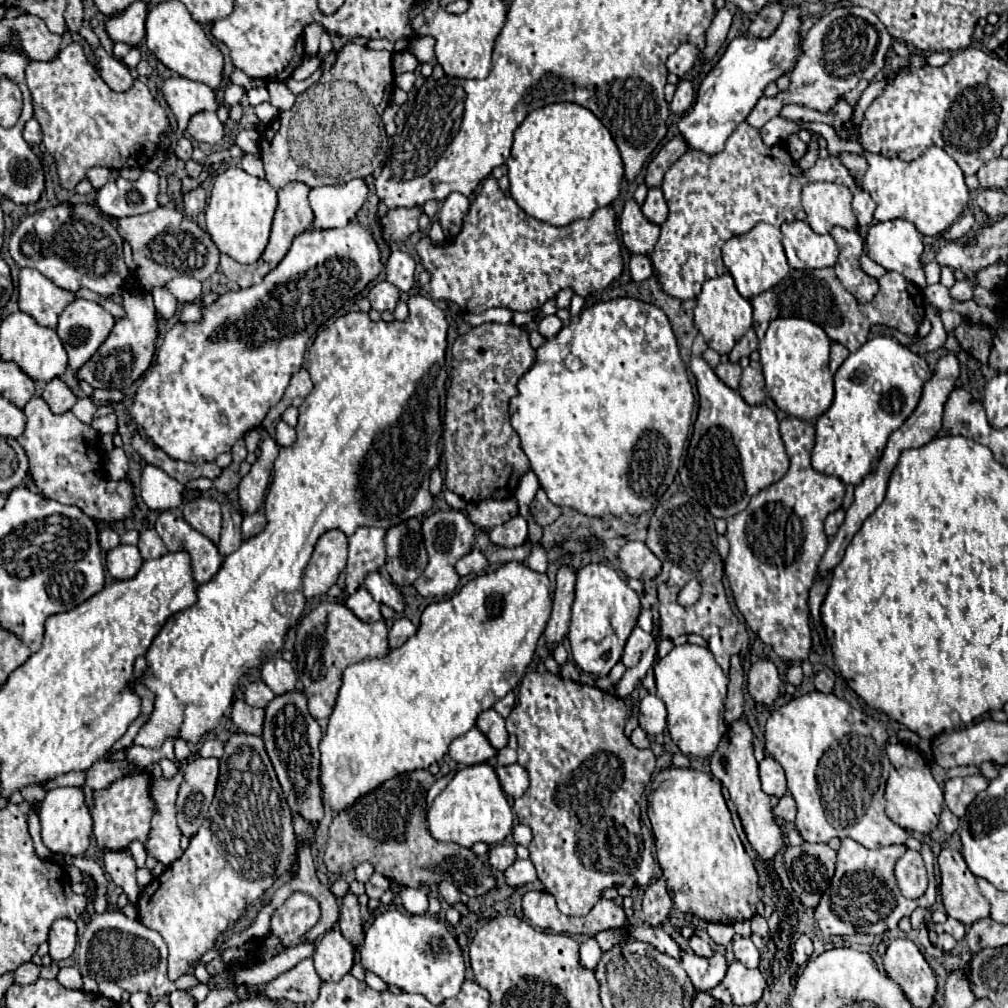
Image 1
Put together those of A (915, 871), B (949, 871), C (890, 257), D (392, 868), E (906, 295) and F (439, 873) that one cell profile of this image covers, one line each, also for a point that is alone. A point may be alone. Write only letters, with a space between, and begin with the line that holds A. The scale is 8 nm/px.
A
B
C
D F
E

